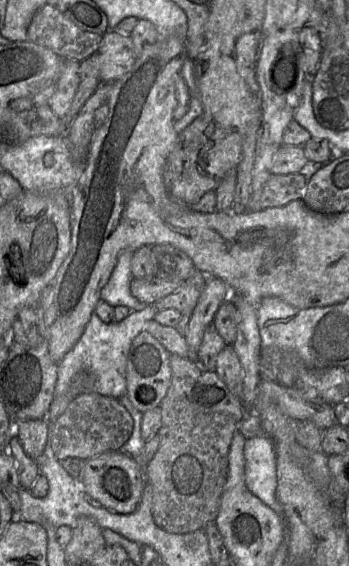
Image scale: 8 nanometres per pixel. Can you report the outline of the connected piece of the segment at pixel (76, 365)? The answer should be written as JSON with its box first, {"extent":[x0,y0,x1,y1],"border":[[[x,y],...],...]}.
{"extent":[55,304,155,399],"border":[[[147,304],[142,310],[131,311],[120,322],[104,323],[93,312],[78,342],[57,365],[55,396],[68,391],[74,380],[82,372],[86,372],[91,379],[91,383],[85,387],[84,391],[92,391],[116,399],[124,396],[127,393],[126,366],[130,346],[135,337],[143,330],[146,322],[154,318],[155,313],[154,305]]]}

